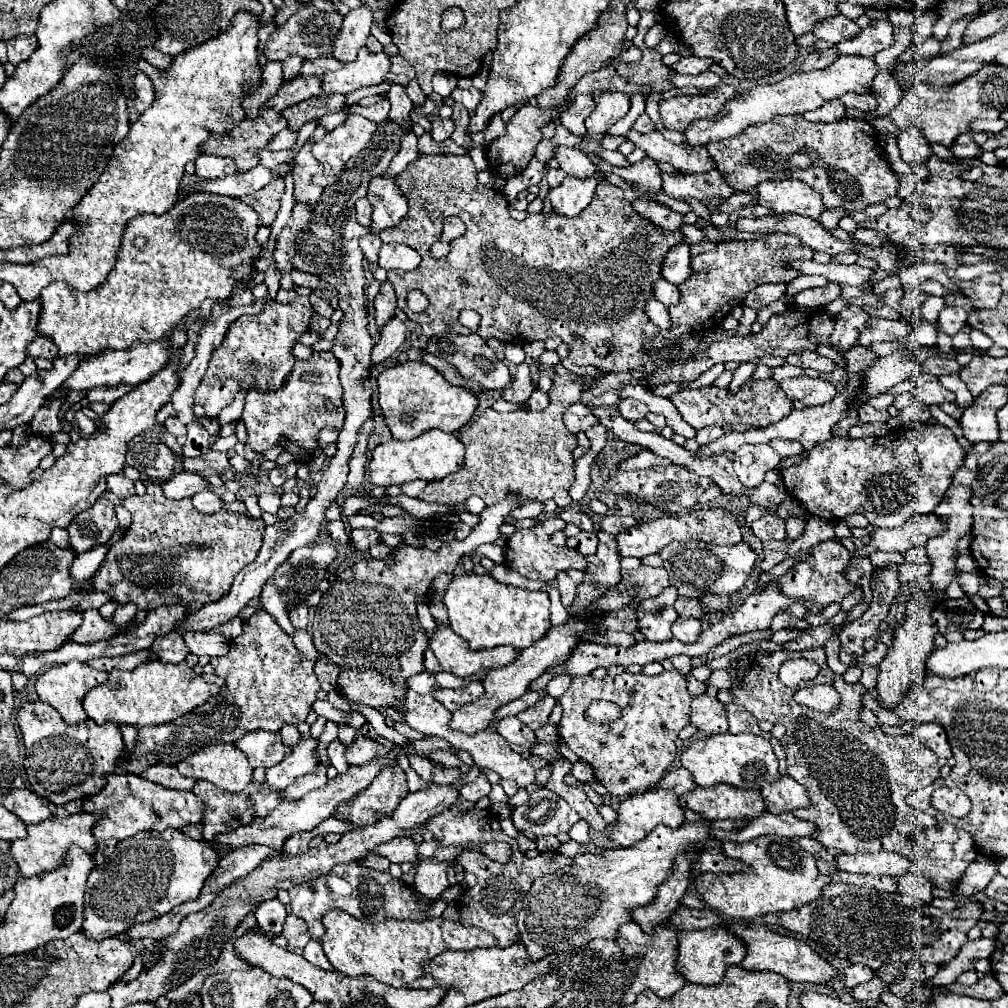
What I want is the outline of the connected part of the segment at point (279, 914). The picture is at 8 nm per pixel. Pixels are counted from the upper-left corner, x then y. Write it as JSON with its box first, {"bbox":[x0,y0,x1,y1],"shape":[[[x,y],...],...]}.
{"bbox":[255,898,287,936],"shape":[[[277,898],[269,900],[265,904],[259,904],[257,910],[255,910],[255,918],[257,918],[259,928],[265,934],[271,934],[271,936],[279,936],[281,934],[285,916],[287,916],[287,908]]]}

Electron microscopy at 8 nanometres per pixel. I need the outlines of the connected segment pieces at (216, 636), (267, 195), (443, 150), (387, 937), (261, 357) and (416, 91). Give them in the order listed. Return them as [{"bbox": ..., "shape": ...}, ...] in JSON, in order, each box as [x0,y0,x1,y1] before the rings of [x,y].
[{"bbox":[183,632,229,656],"shape":[[[185,632],[183,640],[197,656],[223,656],[229,652],[229,642],[219,632]]]},{"bbox":[243,178,283,224],"shape":[[[283,178],[273,180],[269,186],[265,186],[259,194],[251,194],[251,196],[243,196],[243,202],[247,206],[251,206],[259,216],[263,224],[273,224],[275,214],[279,210],[279,200],[283,194]]]},{"bbox":[439,140,469,154],"shape":[[[445,140],[439,144],[439,154],[469,154],[469,150],[463,146],[457,146],[453,140]]]},{"bbox":[323,910,496,988],"shape":[[[331,910],[323,918],[327,928],[323,936],[323,950],[333,968],[345,976],[373,974],[375,980],[385,982],[395,988],[409,986],[419,976],[425,976],[423,964],[445,950],[471,950],[489,948],[496,945],[495,937],[477,926],[463,926],[447,918],[433,918],[423,922],[411,920],[387,920],[379,924],[369,924],[353,918],[343,910]]]},{"bbox":[193,296,313,418],"shape":[[[296,296],[287,304],[269,300],[259,314],[237,318],[229,326],[223,344],[213,350],[209,368],[193,396],[195,404],[201,404],[205,408],[205,416],[217,418],[219,412],[225,406],[229,406],[229,402],[233,402],[235,394],[241,390],[259,390],[259,392],[279,390],[293,370],[295,364],[293,346],[309,330],[311,316],[313,308],[309,304],[309,298]]]},{"bbox":[405,80,425,104],"shape":[[[409,80],[409,84],[405,86],[405,92],[407,92],[407,96],[413,100],[413,104],[423,104],[423,102],[425,102],[425,94],[421,92],[417,80]]]}]

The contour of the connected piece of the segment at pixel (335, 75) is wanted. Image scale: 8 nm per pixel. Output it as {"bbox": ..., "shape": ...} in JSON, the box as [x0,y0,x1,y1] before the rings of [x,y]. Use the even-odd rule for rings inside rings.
{"bbox":[321,46,389,94],"shape":[[[363,46],[353,62],[343,64],[343,68],[339,68],[337,72],[327,70],[321,76],[321,88],[323,94],[331,92],[349,94],[363,86],[381,84],[387,72],[389,72],[389,56],[385,52],[373,54]]]}

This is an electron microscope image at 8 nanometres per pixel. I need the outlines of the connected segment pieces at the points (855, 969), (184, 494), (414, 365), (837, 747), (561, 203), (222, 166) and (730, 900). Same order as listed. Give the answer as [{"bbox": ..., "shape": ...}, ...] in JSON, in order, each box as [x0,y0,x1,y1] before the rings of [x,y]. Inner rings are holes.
[{"bbox":[843,964,873,988],"shape":[[[849,964],[843,974],[845,974],[845,986],[847,988],[855,988],[857,984],[869,982],[873,978],[873,970],[865,964]]]},{"bbox":[161,474,209,500],"shape":[[[173,474],[171,478],[167,478],[165,482],[161,482],[161,488],[165,492],[165,496],[173,498],[173,500],[181,500],[181,498],[191,498],[197,492],[205,490],[209,486],[209,482],[199,476],[199,474]]]},{"bbox":[377,360,477,440],"shape":[[[407,360],[403,364],[391,366],[377,376],[377,386],[379,404],[395,440],[413,440],[433,428],[455,432],[471,420],[477,408],[477,396],[469,388],[449,384],[435,368],[425,362]]]},{"bbox":[727,650,977,890],"shape":[[[757,650],[757,652],[751,652],[751,654],[743,654],[741,658],[737,658],[737,660],[733,660],[733,662],[731,662],[729,666],[727,666],[727,672],[729,672],[729,674],[731,674],[733,678],[735,678],[735,680],[739,678],[739,680],[737,680],[737,684],[733,684],[733,686],[729,688],[729,692],[733,694],[733,702],[735,702],[735,704],[739,704],[739,706],[743,706],[743,708],[745,708],[747,712],[751,712],[751,714],[753,714],[753,716],[755,716],[757,720],[767,720],[767,722],[773,722],[773,724],[777,724],[777,722],[779,722],[779,724],[783,724],[783,726],[787,728],[787,734],[783,736],[783,740],[781,740],[781,744],[783,744],[783,750],[787,752],[787,770],[789,770],[789,776],[793,776],[793,778],[795,778],[795,780],[797,780],[797,782],[799,782],[799,784],[801,784],[801,786],[803,786],[803,788],[805,788],[805,790],[809,792],[809,800],[811,800],[811,808],[805,808],[805,810],[797,810],[795,814],[797,814],[797,818],[805,818],[805,820],[813,820],[813,824],[817,824],[817,828],[821,828],[821,836],[817,836],[817,840],[819,840],[819,842],[821,842],[823,846],[827,846],[827,848],[839,848],[839,850],[843,850],[843,852],[849,852],[849,854],[855,854],[855,852],[879,852],[879,850],[893,850],[893,852],[899,852],[899,854],[903,854],[903,856],[907,856],[909,860],[913,860],[913,864],[911,864],[911,868],[909,868],[909,872],[913,872],[913,874],[921,874],[921,876],[927,876],[927,878],[931,878],[931,880],[937,880],[937,886],[939,886],[939,888],[943,888],[943,890],[953,890],[953,884],[955,884],[955,882],[957,882],[957,880],[961,878],[961,874],[965,872],[965,868],[967,868],[967,866],[969,866],[969,864],[971,864],[971,862],[975,860],[975,856],[977,856],[977,850],[975,850],[975,844],[973,844],[973,838],[969,836],[969,832],[965,832],[965,830],[959,830],[959,828],[955,828],[955,826],[951,826],[951,824],[947,824],[947,822],[939,822],[937,826],[933,826],[933,820],[931,820],[931,816],[927,816],[927,814],[925,814],[925,812],[921,812],[921,810],[909,810],[909,812],[907,812],[907,796],[909,796],[909,792],[911,792],[911,790],[919,790],[919,788],[923,788],[923,786],[927,786],[927,784],[933,784],[933,782],[935,782],[935,780],[939,778],[939,758],[937,758],[937,756],[935,756],[935,754],[933,754],[933,752],[931,752],[929,748],[925,748],[925,746],[923,746],[923,744],[921,744],[921,742],[919,742],[919,740],[917,740],[917,738],[915,738],[913,734],[909,734],[909,736],[891,736],[891,738],[889,738],[889,736],[883,736],[885,732],[883,732],[883,730],[881,730],[879,726],[877,726],[877,728],[869,728],[869,726],[865,726],[865,724],[861,722],[861,718],[859,718],[859,712],[863,710],[863,702],[861,702],[861,700],[863,700],[863,694],[867,692],[867,688],[865,688],[863,684],[859,684],[859,682],[857,682],[857,684],[847,684],[847,682],[843,680],[843,676],[837,676],[837,674],[835,674],[835,672],[833,672],[833,670],[831,670],[831,668],[827,666],[827,660],[825,660],[825,652],[823,652],[823,650],[821,650],[821,656],[815,656],[813,652],[763,652],[763,650]],[[785,656],[799,656],[799,658],[807,658],[807,660],[813,660],[815,664],[819,664],[819,666],[821,666],[821,670],[819,670],[819,676],[817,676],[817,678],[813,680],[813,684],[831,684],[831,686],[833,686],[833,688],[835,688],[835,690],[839,692],[839,696],[841,696],[841,702],[839,702],[839,706],[837,706],[837,710],[833,710],[833,712],[819,712],[819,710],[811,710],[811,708],[807,708],[807,706],[801,706],[801,704],[797,704],[797,702],[793,700],[793,694],[795,694],[795,688],[787,688],[785,684],[781,684],[781,682],[777,680],[777,678],[779,678],[779,666],[781,666],[781,664],[785,662]],[[743,660],[747,660],[747,664],[749,664],[749,666],[747,666],[747,670],[745,670],[745,674],[743,674],[743,676],[739,678],[739,664],[743,664]]]},{"bbox":[547,176,601,216],"shape":[[[565,176],[561,186],[549,190],[547,198],[553,204],[553,210],[557,210],[565,216],[577,216],[593,200],[599,180],[601,180],[601,176],[587,176],[587,178]]]},{"bbox":[195,154,237,180],"shape":[[[203,154],[195,160],[195,174],[203,180],[215,180],[215,178],[223,178],[235,174],[237,166],[231,158],[227,156],[211,156],[211,154]]]},{"bbox":[693,836,831,920],"shape":[[[761,836],[743,844],[725,842],[723,848],[727,856],[751,864],[753,872],[735,872],[727,876],[705,872],[697,876],[693,884],[711,908],[715,908],[719,914],[727,914],[737,920],[751,920],[769,912],[789,912],[801,908],[803,904],[809,904],[811,900],[821,896],[825,884],[831,882],[829,874],[819,872],[815,856],[789,838]]]}]

